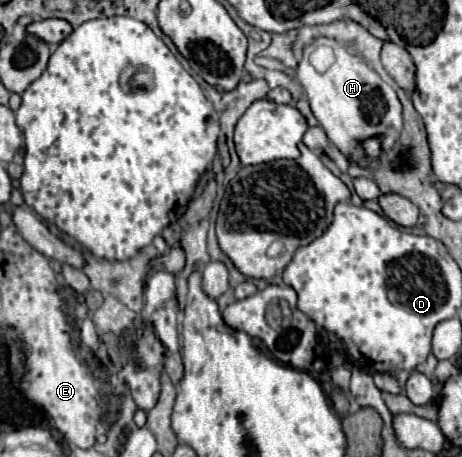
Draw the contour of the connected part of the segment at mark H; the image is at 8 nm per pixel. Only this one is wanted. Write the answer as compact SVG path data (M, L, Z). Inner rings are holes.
M317 37L313 43L309 43L303 49L303 59L299 61L297 67L297 79L309 99L313 115L327 133L327 139L335 143L343 153L361 157L353 141L361 141L361 137L371 137L373 133L385 133L385 145L389 145L389 149L399 139L403 129L403 117L401 117L401 101L395 89L359 55L351 53L337 39ZM319 45L329 45L335 51L335 63L325 73L317 73L307 59L309 53L315 51Z

